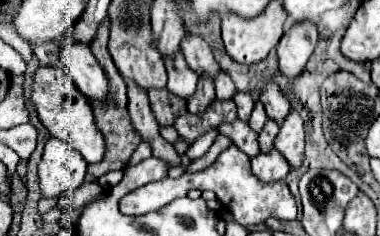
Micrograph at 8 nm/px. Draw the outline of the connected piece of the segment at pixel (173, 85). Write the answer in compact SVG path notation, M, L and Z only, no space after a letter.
M178 54L178 58L174 58L174 62L166 62L166 70L168 70L166 88L172 96L178 96L182 100L188 100L190 96L194 96L198 76L192 74L192 70L186 66L182 54Z

